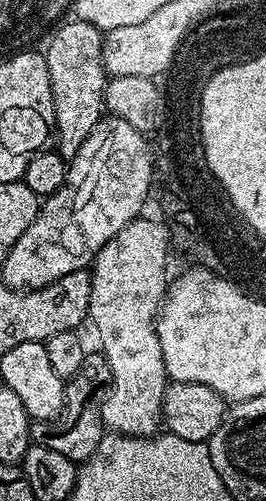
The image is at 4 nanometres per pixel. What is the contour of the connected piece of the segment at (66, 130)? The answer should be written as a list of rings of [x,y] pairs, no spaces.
[[[64,20],[47,39],[48,71],[50,72],[50,92],[54,96],[54,146],[60,154],[70,160],[82,148],[86,136],[95,128],[105,113],[104,88],[104,34],[94,24],[84,21]]]

